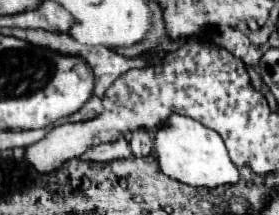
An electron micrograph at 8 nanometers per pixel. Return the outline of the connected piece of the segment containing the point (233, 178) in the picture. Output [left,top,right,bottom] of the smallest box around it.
[155,116,241,188]

